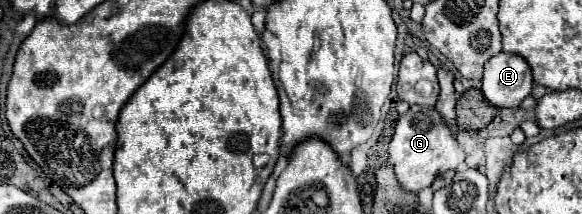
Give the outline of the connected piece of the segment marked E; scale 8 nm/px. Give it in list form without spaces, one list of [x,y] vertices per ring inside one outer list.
[[[500,52],[484,66],[482,94],[492,106],[516,110],[532,92],[532,70],[522,56]]]

